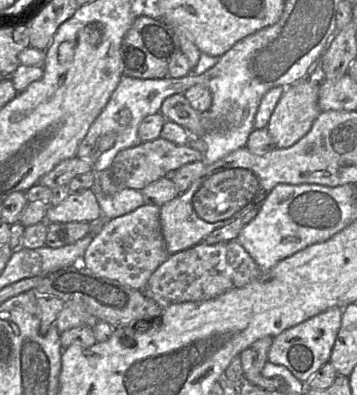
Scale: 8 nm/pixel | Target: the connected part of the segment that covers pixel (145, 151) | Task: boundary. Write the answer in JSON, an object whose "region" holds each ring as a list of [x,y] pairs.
{"region":[[[158,137],[152,141],[142,142],[135,147],[120,151],[110,167],[111,177],[119,188],[142,190],[152,182],[164,178],[167,173],[176,171],[185,164],[202,161],[203,153],[187,145],[177,145]]]}

